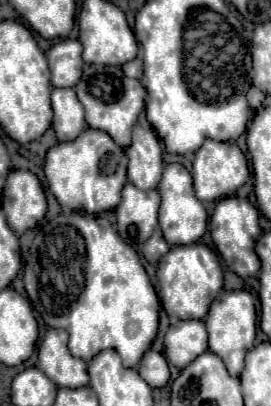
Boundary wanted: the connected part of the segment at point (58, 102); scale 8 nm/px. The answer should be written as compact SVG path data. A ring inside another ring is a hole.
M54 88L52 90L52 128L60 142L74 140L84 128L84 108L74 92L74 88Z

